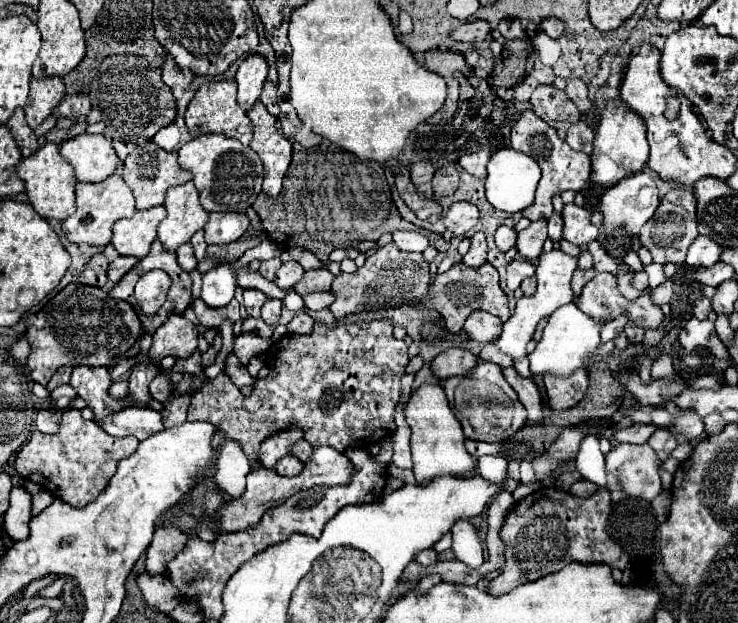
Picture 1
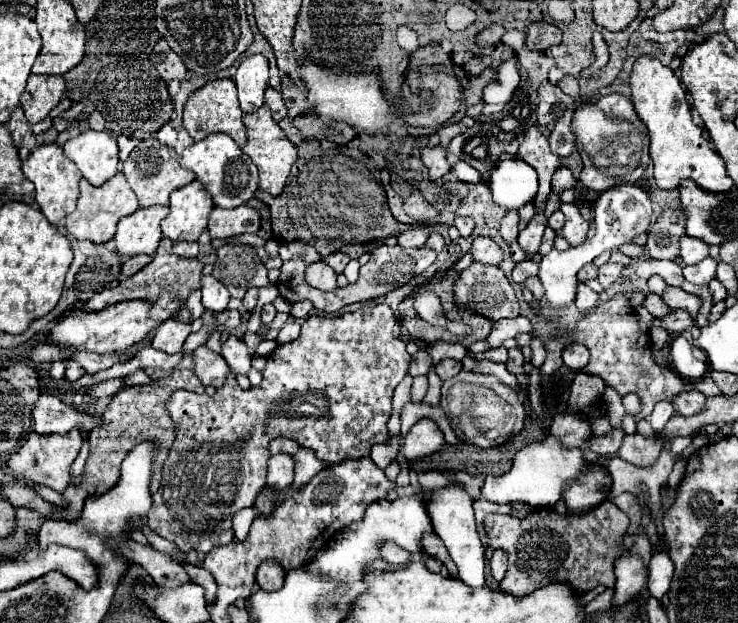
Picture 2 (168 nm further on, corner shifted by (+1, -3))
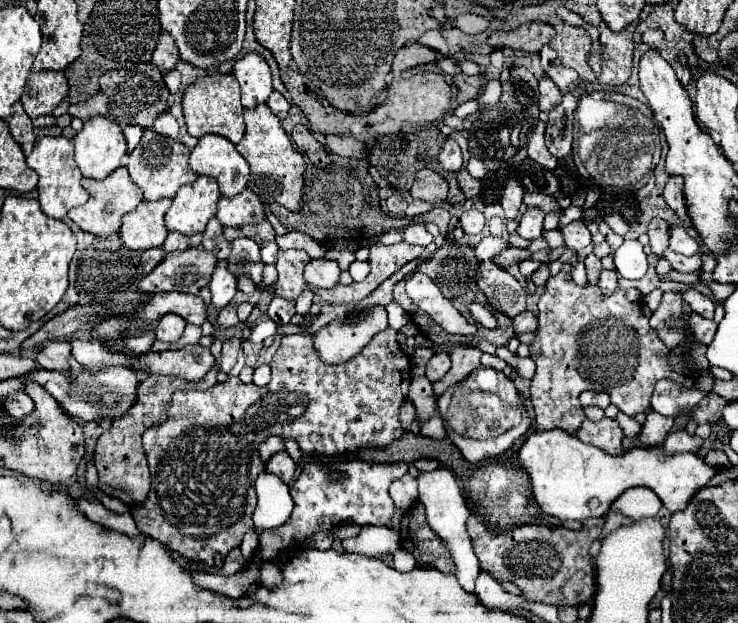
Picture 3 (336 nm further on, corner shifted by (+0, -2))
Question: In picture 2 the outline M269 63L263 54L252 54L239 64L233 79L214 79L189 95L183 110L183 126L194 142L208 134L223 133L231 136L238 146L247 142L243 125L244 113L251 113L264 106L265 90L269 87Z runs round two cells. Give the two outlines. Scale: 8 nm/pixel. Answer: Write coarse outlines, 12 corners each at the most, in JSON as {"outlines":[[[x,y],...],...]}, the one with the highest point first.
{"outlines":[[[252,54],[234,75],[244,113],[264,106],[269,63]],[[234,79],[191,93],[182,123],[194,142],[208,134],[245,145]]]}

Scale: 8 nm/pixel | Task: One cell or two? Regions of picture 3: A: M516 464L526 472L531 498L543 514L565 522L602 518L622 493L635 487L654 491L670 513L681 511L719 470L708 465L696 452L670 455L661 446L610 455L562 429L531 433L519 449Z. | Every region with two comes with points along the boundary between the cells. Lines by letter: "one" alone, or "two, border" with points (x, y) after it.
A: one

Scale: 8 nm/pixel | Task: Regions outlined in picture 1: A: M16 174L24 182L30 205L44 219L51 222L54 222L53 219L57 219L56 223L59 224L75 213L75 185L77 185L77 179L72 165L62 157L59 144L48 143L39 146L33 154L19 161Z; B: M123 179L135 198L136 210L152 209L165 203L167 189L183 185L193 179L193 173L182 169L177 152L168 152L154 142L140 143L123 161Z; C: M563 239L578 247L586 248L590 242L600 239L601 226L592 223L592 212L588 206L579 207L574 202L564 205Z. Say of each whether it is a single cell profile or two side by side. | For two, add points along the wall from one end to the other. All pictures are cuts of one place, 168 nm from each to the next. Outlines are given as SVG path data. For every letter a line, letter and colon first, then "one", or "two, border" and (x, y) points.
A: one
B: one
C: one

